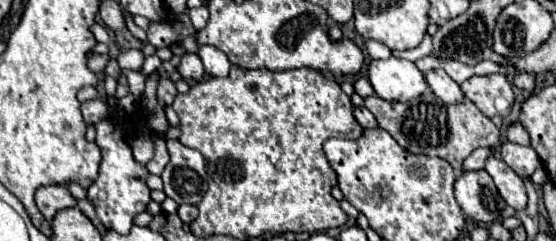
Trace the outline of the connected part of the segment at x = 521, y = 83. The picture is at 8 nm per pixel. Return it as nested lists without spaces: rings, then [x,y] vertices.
[[[517,73],[513,77],[513,85],[517,85],[519,89],[527,91],[527,93],[533,93],[533,87],[535,87],[535,75],[531,73]]]

